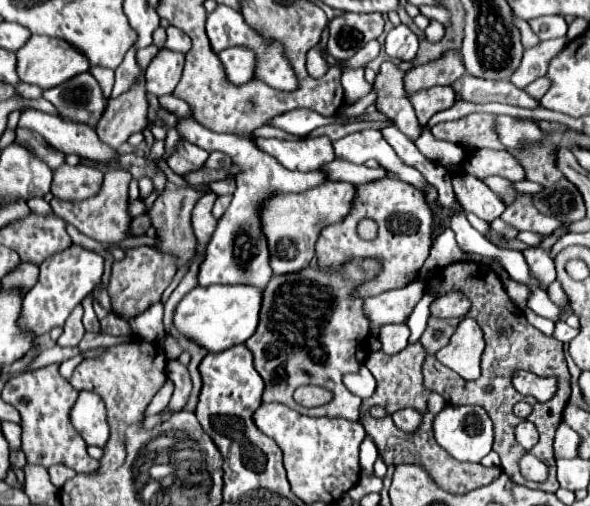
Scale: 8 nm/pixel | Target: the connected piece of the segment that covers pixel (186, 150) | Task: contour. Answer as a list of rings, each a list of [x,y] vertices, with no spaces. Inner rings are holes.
[[[182,141],[182,143],[176,143],[176,147],[168,155],[168,167],[174,173],[184,175],[188,171],[202,169],[206,157],[208,157],[208,151],[200,149],[198,145],[194,145],[190,141]]]

